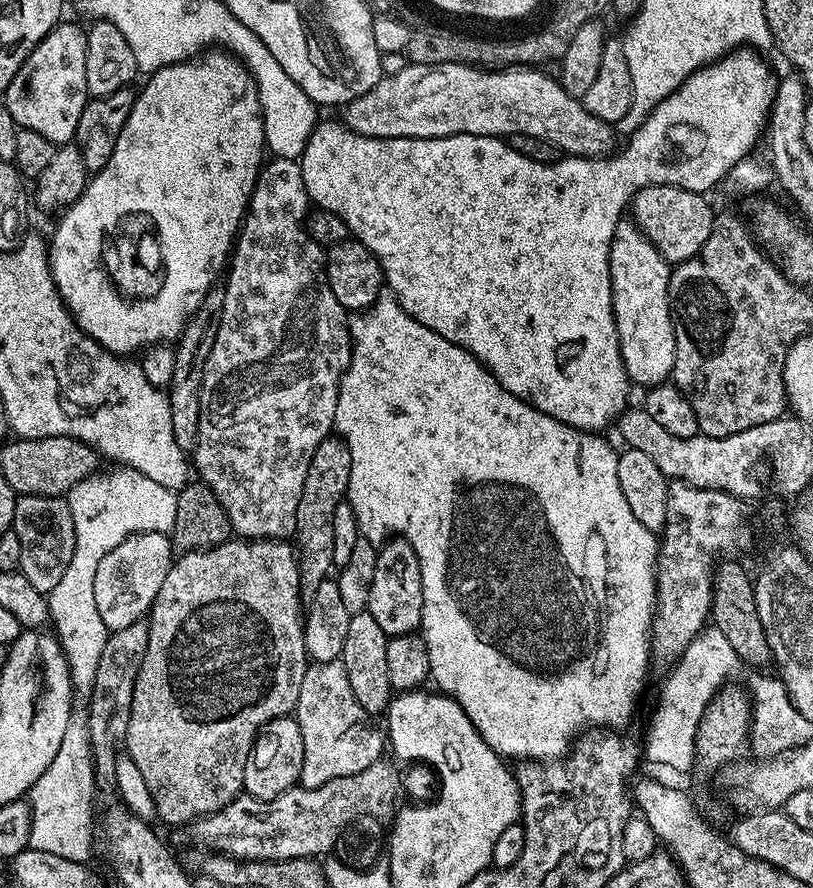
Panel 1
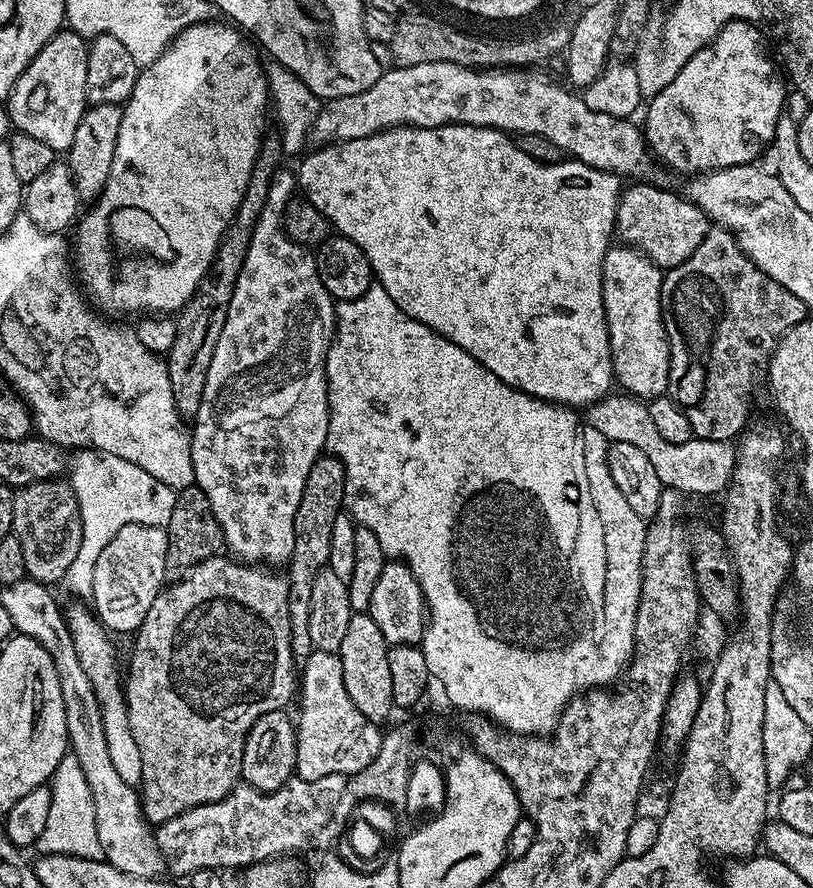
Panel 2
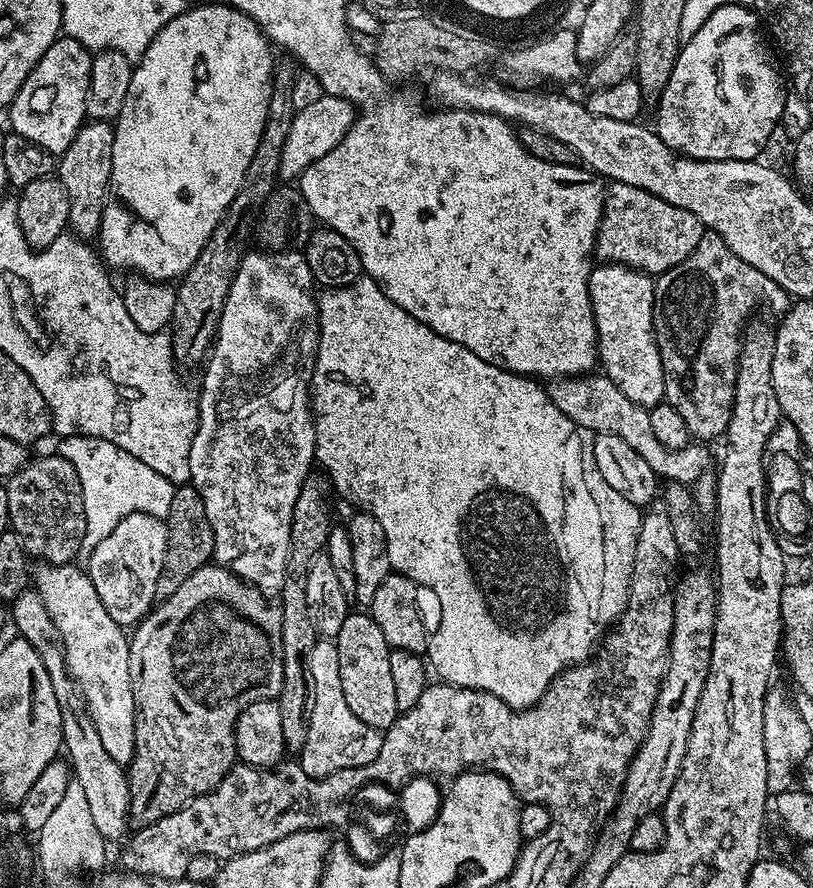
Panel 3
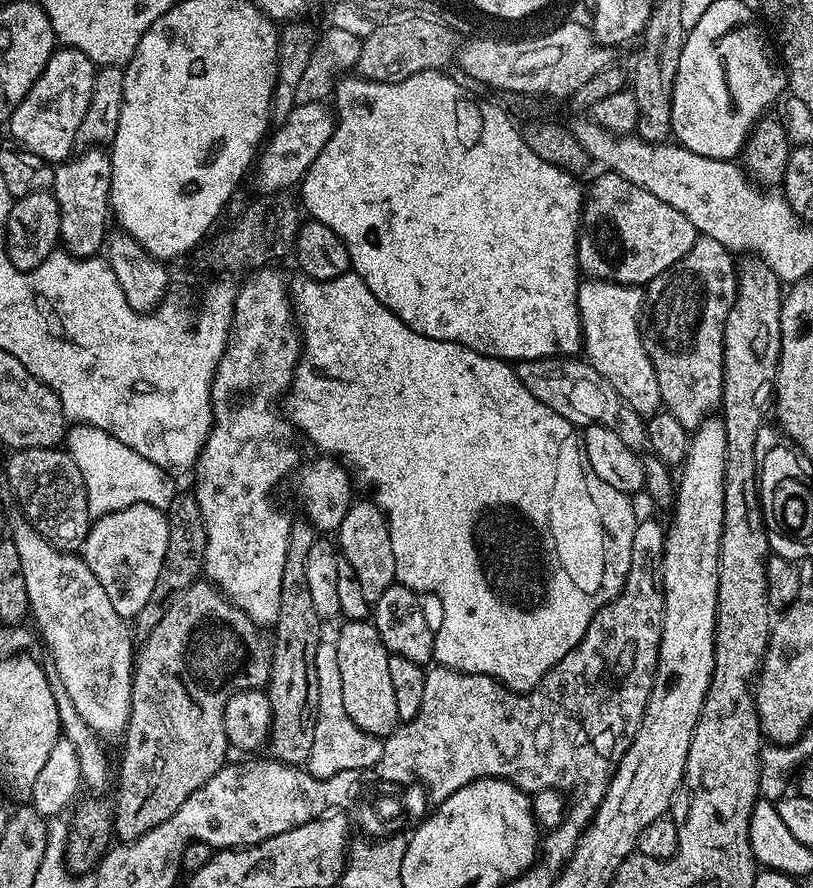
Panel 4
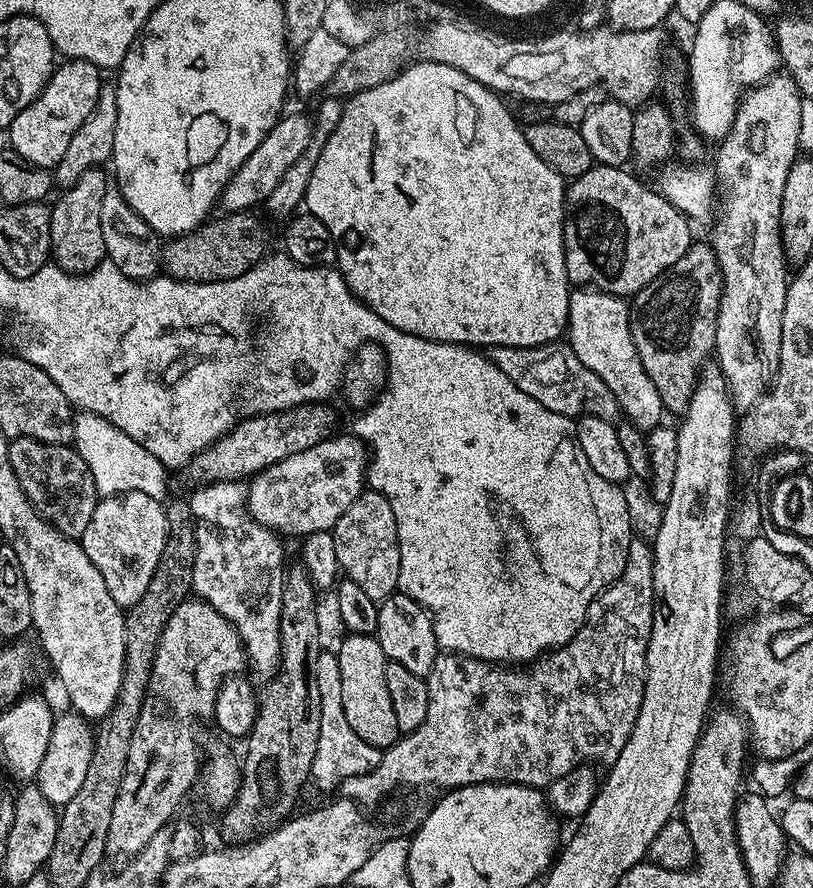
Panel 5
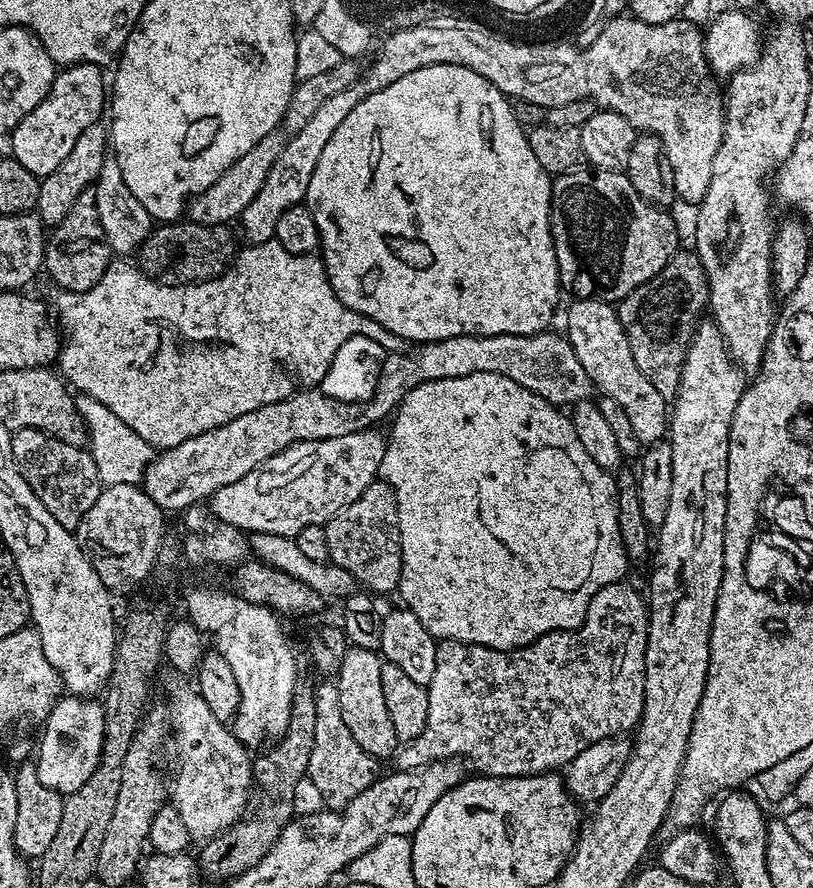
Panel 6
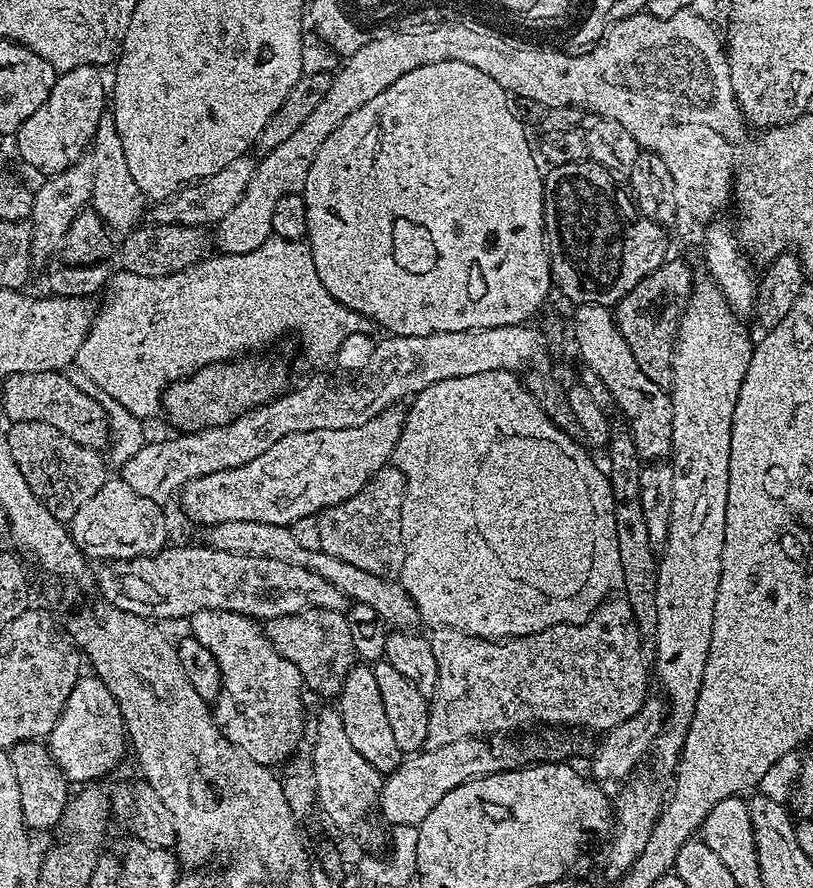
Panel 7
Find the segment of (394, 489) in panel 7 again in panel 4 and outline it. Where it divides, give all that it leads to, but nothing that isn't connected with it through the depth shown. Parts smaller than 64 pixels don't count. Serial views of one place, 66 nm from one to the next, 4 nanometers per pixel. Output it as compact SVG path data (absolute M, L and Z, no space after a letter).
M367 498L357 499L349 508L346 518L342 518L339 536L338 551L341 557L350 562L362 586L362 594L366 594L368 601L375 602L391 584L396 583L394 550L390 550L390 530L384 511Z

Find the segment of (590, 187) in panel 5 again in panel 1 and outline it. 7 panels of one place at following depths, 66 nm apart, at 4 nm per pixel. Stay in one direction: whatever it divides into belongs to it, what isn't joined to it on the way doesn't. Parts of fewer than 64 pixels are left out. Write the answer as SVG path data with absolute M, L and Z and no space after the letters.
M646 184L633 196L630 216L669 265L675 266L698 254L706 238L710 238L714 208L704 200L701 193L682 190L676 184Z

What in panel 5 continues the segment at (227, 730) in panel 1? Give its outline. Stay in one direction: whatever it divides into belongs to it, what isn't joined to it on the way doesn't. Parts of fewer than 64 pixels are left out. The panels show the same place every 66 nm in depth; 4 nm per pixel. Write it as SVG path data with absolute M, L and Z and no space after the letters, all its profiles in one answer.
M189 598L170 614L170 622L166 622L154 654L134 738L130 738L130 758L126 758L122 790L118 790L118 798L114 798L110 834L106 834L109 857L134 857L154 834L169 827L168 819L187 798L192 783L195 780L197 783L202 772L202 759L192 733L196 715L211 717L216 711L216 695L222 678L243 673L243 668L246 668L246 657L240 636L214 606L199 598Z

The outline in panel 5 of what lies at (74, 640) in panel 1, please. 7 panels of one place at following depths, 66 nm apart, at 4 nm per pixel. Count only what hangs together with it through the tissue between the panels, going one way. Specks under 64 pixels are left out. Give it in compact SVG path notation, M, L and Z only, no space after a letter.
M92 416L90 422L100 432L80 432L74 436L76 452L84 459L88 473L94 478L97 497L121 496L123 492L141 492L150 494L150 498L163 501L169 495L166 465L158 462L146 446L138 446L130 434L115 428L101 416Z

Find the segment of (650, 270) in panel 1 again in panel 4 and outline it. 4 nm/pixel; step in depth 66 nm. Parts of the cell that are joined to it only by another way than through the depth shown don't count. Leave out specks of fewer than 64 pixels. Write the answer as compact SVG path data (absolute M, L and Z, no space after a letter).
M584 278L576 295L576 305L580 314L580 335L582 352L587 363L592 365L621 398L628 403L641 418L656 415L661 411L662 390L658 390L658 374L646 354L642 313L646 303L646 292L635 284L615 284L609 280Z

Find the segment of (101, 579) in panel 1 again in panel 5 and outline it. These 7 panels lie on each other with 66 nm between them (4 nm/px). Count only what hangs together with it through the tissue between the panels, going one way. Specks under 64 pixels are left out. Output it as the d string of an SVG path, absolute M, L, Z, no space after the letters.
M123 492L121 496L105 496L97 503L90 526L86 526L78 538L86 550L86 558L98 566L98 574L102 574L106 590L110 590L110 598L114 598L120 608L133 608L138 598L146 594L150 578L154 578L154 566L158 566L158 558L162 558L168 533L164 510L165 505L150 498L150 494Z

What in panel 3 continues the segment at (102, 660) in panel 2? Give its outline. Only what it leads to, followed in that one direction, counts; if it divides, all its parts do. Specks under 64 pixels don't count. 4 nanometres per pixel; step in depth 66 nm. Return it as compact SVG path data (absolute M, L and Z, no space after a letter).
M41 563L40 569L34 572L34 591L46 602L46 610L50 618L54 618L54 626L58 626L58 634L62 638L62 646L66 654L66 666L76 679L80 693L84 695L84 704L88 707L90 718L98 730L102 747L114 758L114 762L125 766L134 758L134 742L136 741L136 707L134 706L134 690L130 682L130 654L128 653L129 633L110 614L106 614L106 606L102 606L102 598L98 598L98 590L94 590L94 582L88 577L83 567L76 568L71 564Z

